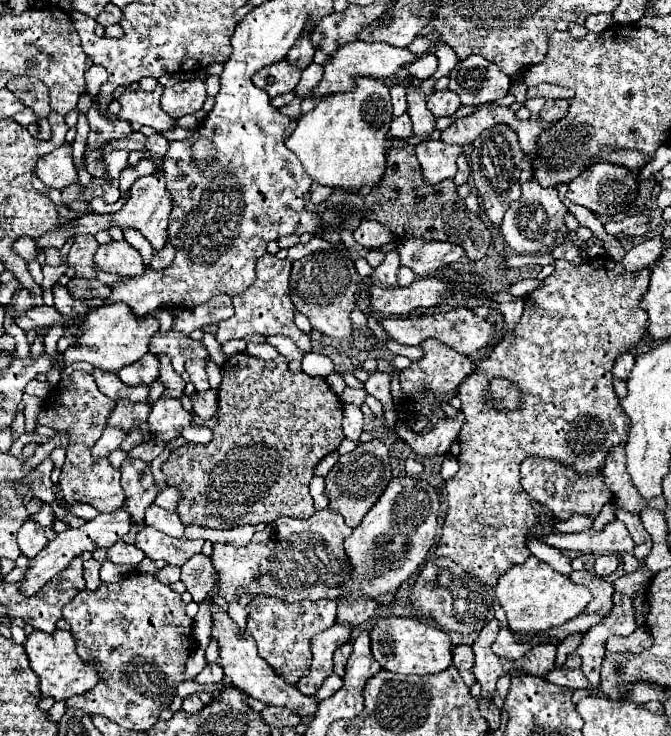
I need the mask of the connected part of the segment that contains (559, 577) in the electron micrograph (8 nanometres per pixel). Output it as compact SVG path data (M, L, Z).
M528 557L522 565L514 565L504 575L500 575L494 591L500 607L506 611L508 627L520 635L538 635L570 621L586 609L592 597L584 585L572 583L568 575L554 571L548 563L536 557Z

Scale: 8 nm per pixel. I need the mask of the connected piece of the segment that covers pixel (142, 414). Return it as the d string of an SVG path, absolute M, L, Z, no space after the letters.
M118 399L114 411L108 415L106 425L118 427L126 433L132 431L132 427L138 427L144 441L150 441L152 433L148 429L148 413L150 413L148 403L134 403L134 401L128 401L128 399Z

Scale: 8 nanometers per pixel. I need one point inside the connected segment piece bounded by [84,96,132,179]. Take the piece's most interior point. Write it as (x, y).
(102, 131)

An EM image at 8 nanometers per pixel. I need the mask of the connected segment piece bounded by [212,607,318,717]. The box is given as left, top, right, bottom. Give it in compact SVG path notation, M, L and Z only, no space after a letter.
M212 607L212 637L218 641L220 645L220 665L226 673L226 677L232 679L232 685L240 687L242 691L246 691L250 697L266 703L266 705L274 705L274 707L286 707L290 711L294 711L298 717L308 717L314 715L318 709L318 699L316 697L308 697L304 693L298 691L298 687L290 681L286 681L284 677L280 677L278 673L272 671L272 667L258 655L256 651L256 643L252 641L252 637L244 635L238 637L230 617L226 615L226 611Z

